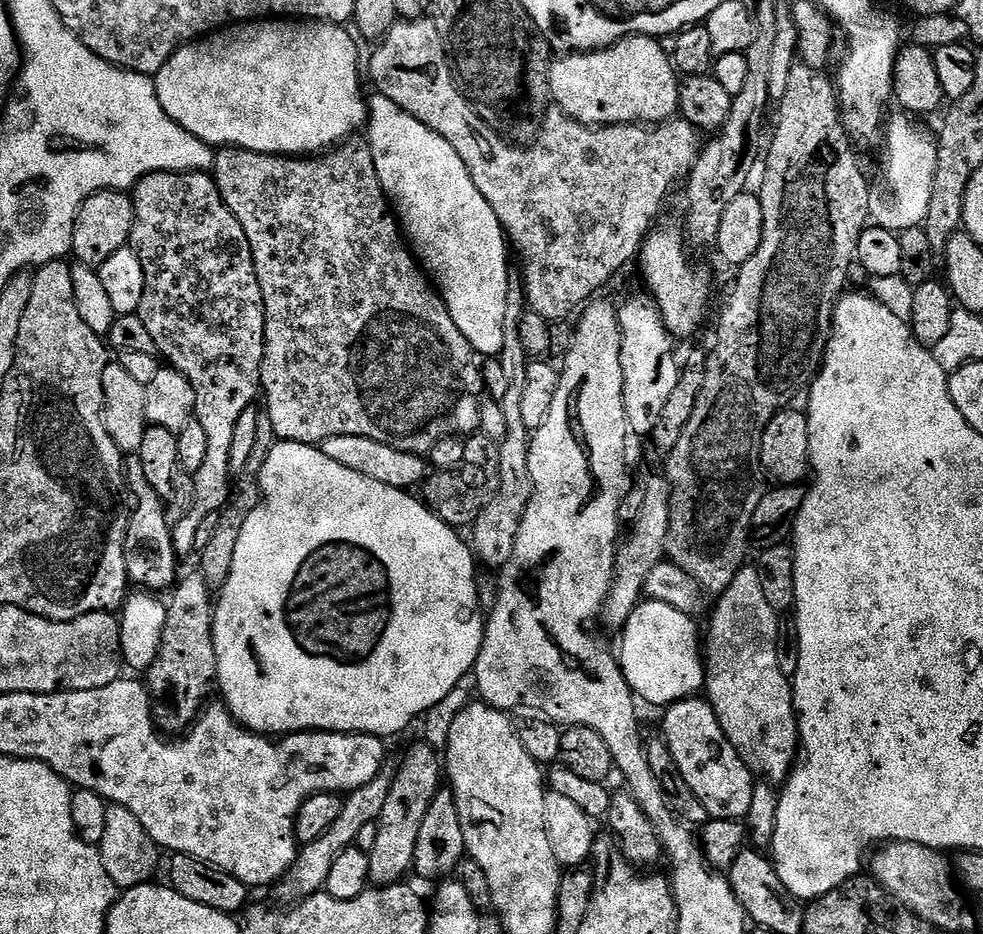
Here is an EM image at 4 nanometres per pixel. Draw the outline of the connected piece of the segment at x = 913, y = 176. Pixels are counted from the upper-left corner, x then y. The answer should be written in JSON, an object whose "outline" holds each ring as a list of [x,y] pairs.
{"outline":[[[896,110],[896,113],[894,113],[893,116],[891,113],[890,119],[886,124],[886,136],[888,132],[888,161],[884,164],[884,180],[888,183],[888,196],[877,195],[872,201],[871,219],[875,221],[879,227],[885,228],[886,230],[890,230],[891,232],[897,234],[910,230],[911,228],[921,227],[921,225],[923,225],[924,219],[926,218],[926,210],[930,210],[930,190],[934,190],[934,170],[938,166],[938,150],[936,149],[937,137],[933,135],[933,133],[931,136],[930,133],[923,132],[923,130],[915,123],[919,124],[911,115],[909,115],[909,113],[903,110]]]}

